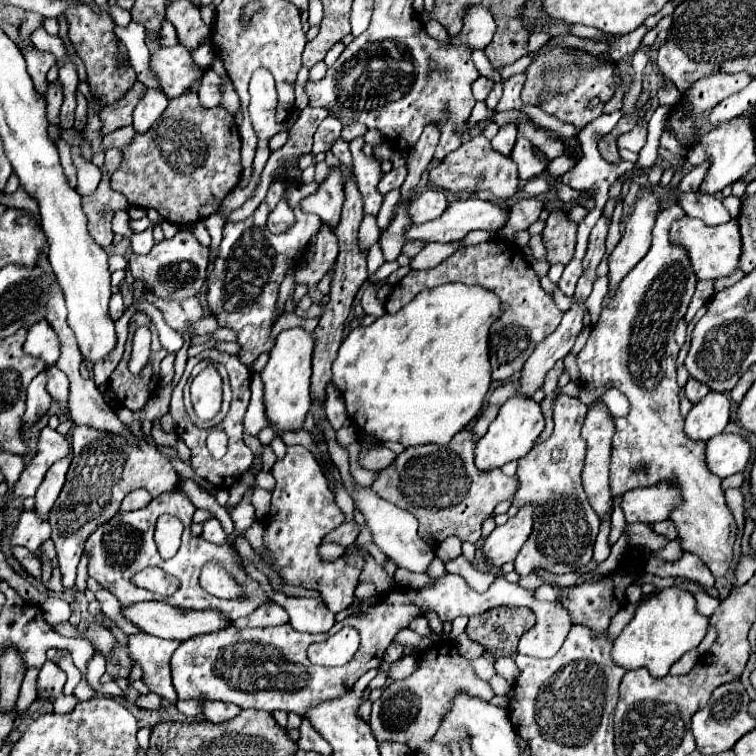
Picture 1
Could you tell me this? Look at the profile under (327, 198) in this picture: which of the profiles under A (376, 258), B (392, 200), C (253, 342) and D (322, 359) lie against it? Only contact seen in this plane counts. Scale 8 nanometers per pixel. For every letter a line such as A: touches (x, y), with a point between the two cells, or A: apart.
A: apart
B: apart
C: touches (309, 211)
D: touches (342, 206)

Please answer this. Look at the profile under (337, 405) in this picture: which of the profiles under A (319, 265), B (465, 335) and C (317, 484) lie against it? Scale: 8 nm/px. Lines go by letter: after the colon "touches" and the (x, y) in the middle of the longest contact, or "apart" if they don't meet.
A: apart
B: touches (341, 396)
C: apart

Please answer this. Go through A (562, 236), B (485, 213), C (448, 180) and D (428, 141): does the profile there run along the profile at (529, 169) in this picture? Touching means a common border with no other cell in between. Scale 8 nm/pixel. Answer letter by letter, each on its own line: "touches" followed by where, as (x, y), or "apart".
A: apart
B: apart
C: touches (515, 166)
D: apart

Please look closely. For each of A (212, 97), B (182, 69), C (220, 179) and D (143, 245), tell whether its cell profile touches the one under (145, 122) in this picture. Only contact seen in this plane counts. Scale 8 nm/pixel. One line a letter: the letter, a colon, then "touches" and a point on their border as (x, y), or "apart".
A: apart
B: touches (163, 93)
C: touches (156, 120)
D: apart

